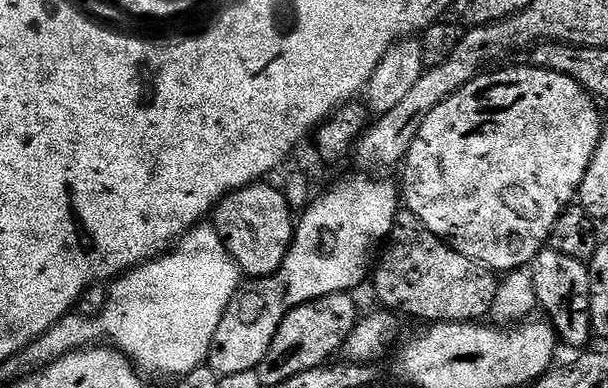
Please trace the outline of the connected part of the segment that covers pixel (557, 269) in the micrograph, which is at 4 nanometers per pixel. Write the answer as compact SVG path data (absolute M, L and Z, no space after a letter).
M544 250L530 265L533 282L537 282L539 308L547 311L558 339L579 348L587 339L592 339L591 327L591 274L582 260L566 256L554 250Z

